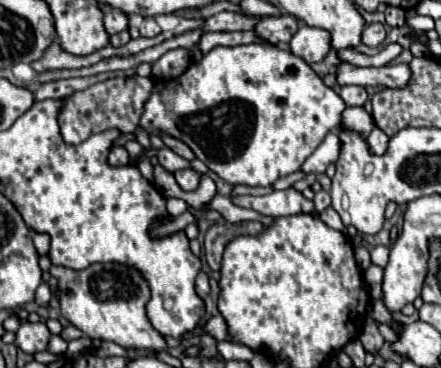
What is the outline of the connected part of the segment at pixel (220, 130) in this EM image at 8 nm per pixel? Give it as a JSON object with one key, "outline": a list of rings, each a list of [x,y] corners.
{"outline":[[[252,43],[216,47],[198,63],[192,63],[180,77],[156,83],[152,95],[144,103],[138,127],[184,141],[194,155],[210,167],[210,171],[232,185],[268,187],[280,177],[286,177],[302,167],[306,157],[314,153],[328,131],[338,127],[344,109],[346,105],[340,95],[326,87],[304,59],[298,59],[290,51],[274,45]]]}

